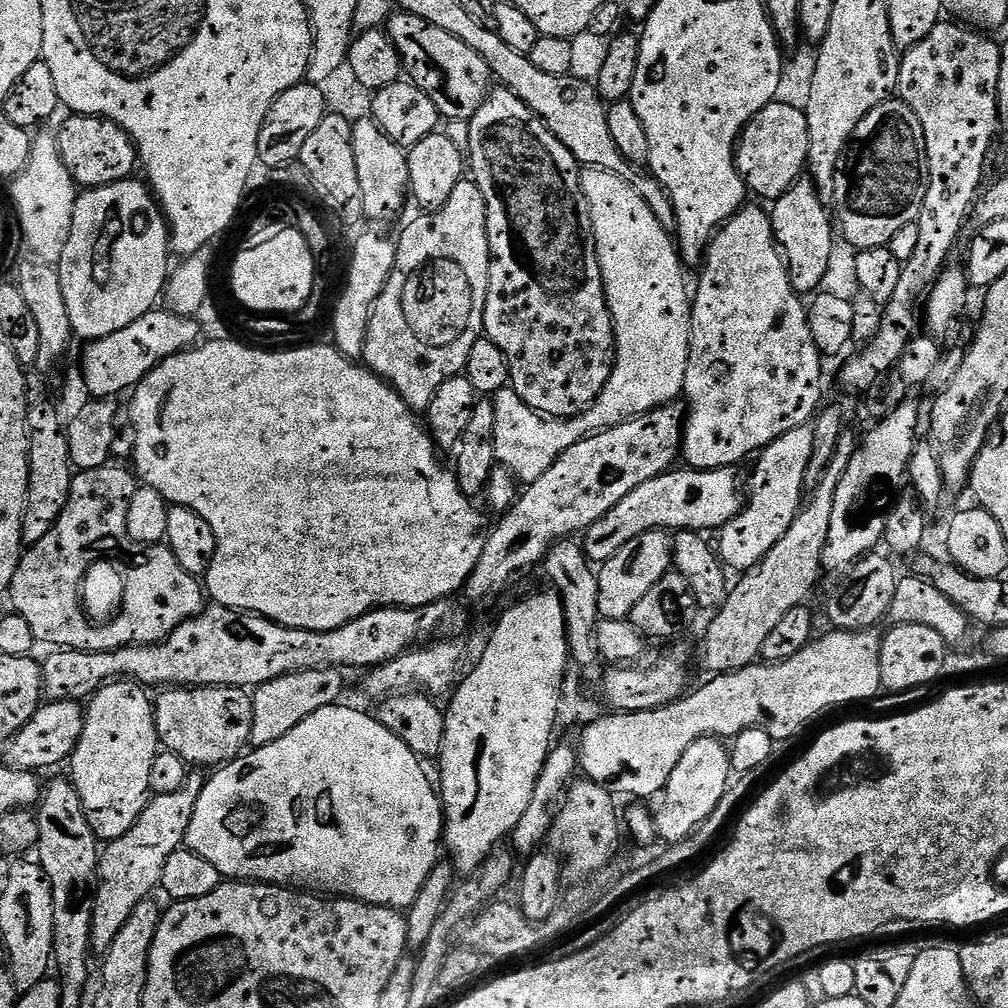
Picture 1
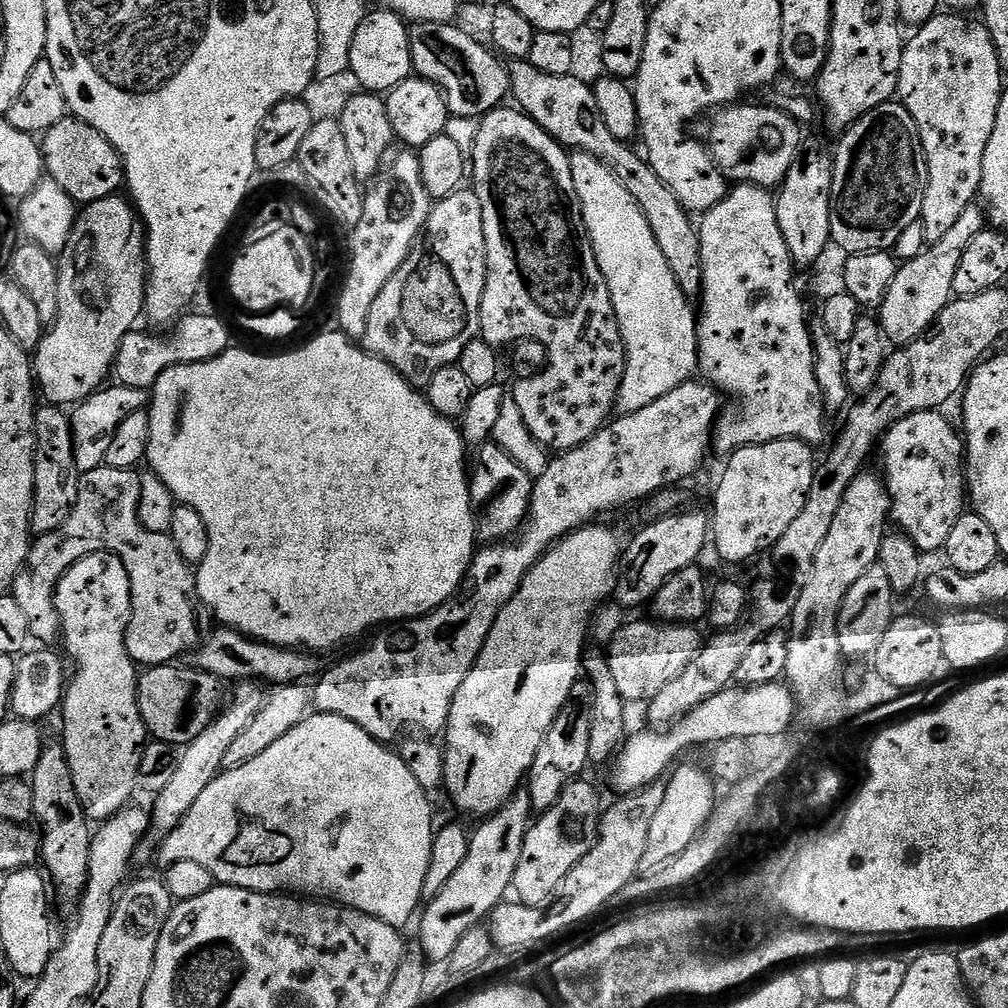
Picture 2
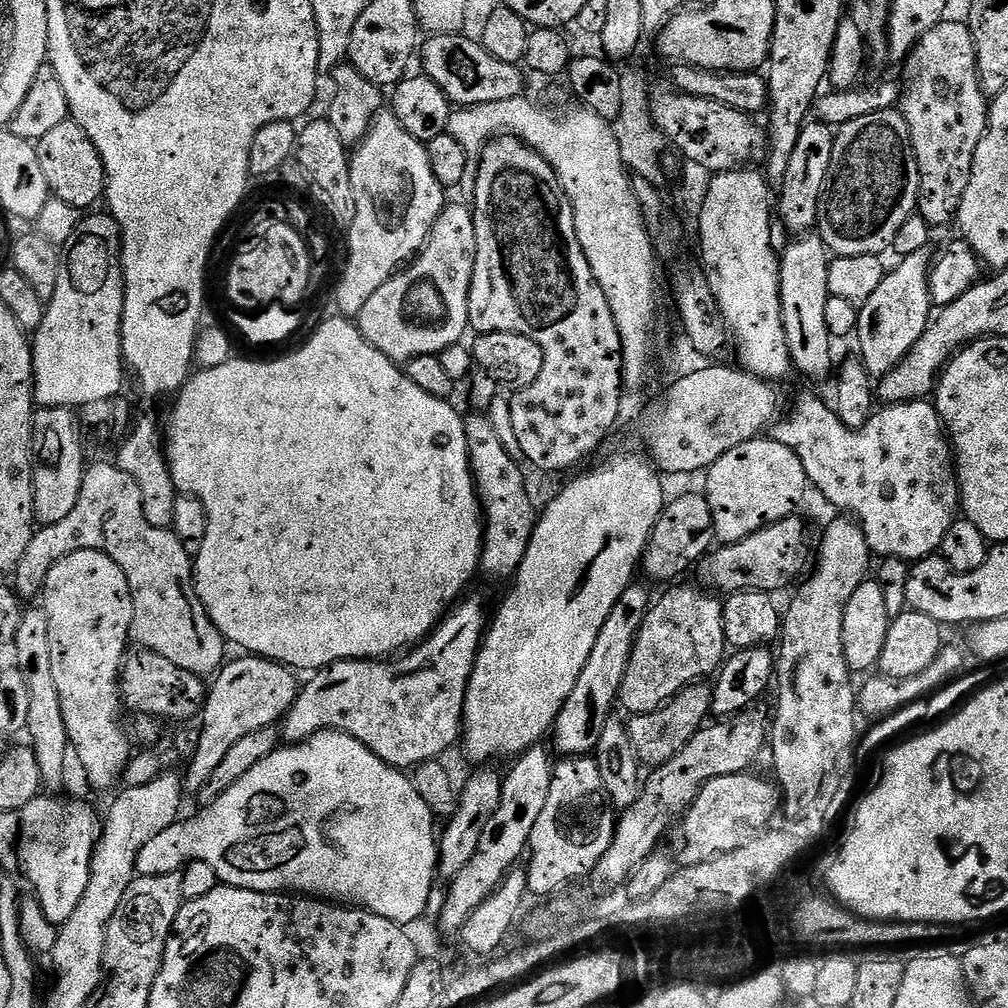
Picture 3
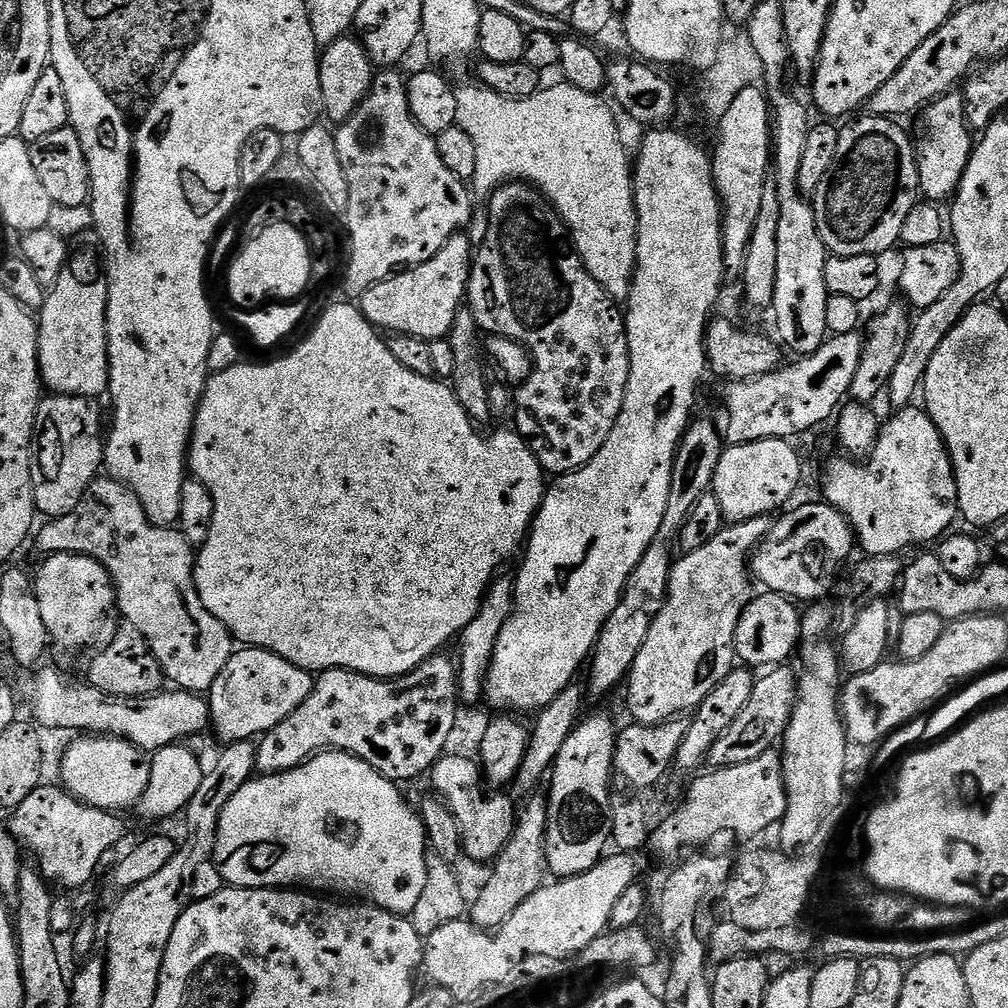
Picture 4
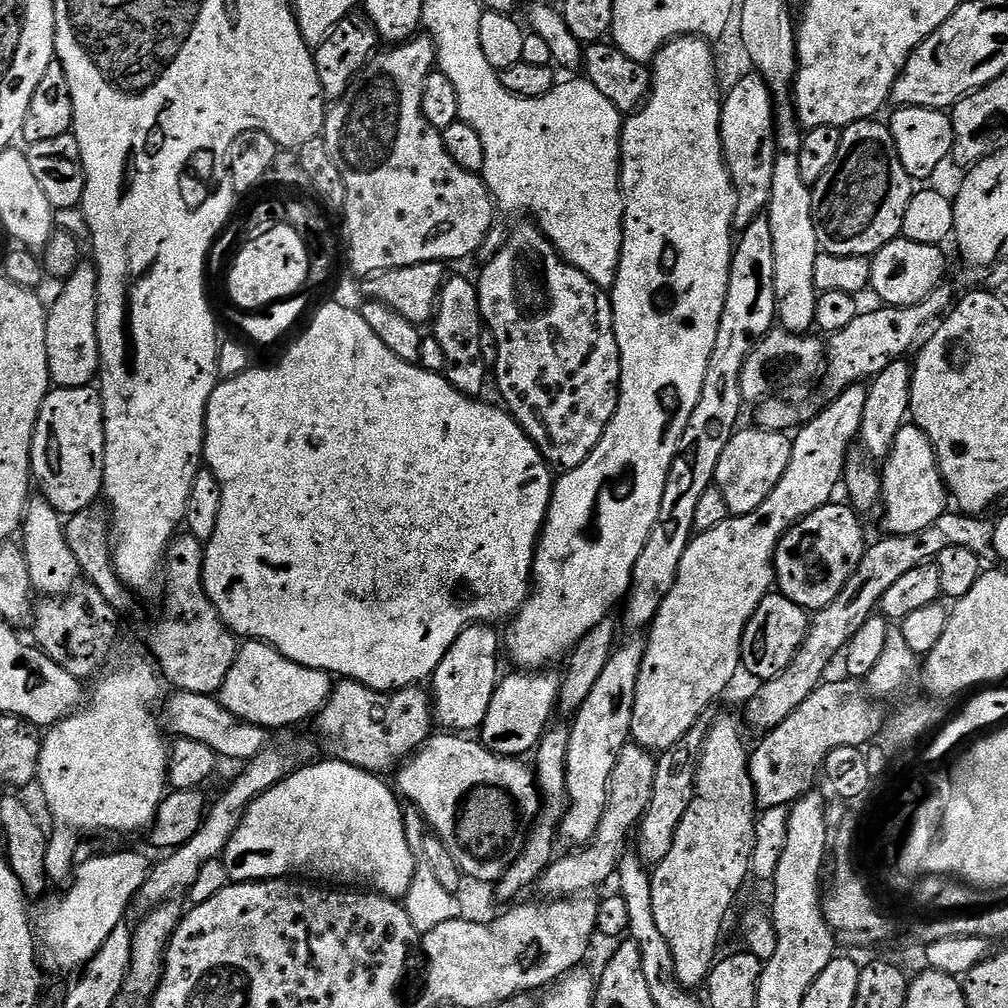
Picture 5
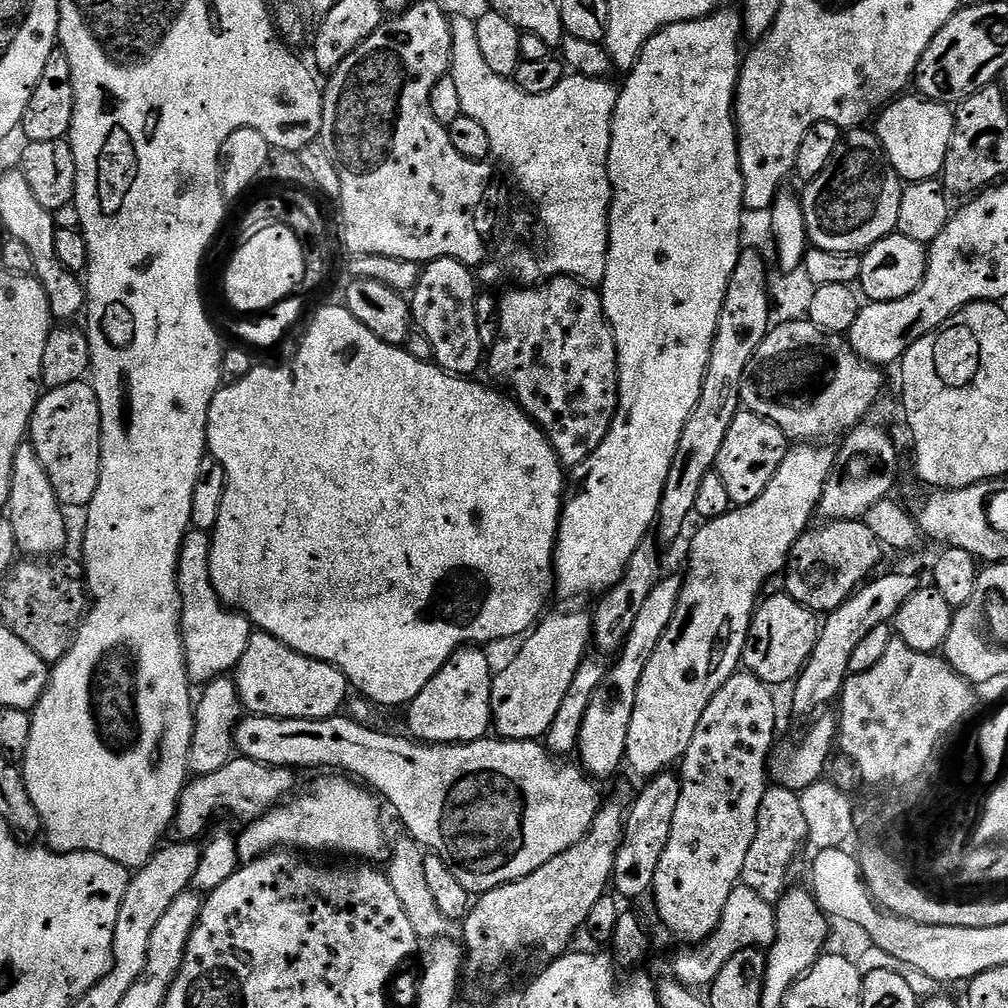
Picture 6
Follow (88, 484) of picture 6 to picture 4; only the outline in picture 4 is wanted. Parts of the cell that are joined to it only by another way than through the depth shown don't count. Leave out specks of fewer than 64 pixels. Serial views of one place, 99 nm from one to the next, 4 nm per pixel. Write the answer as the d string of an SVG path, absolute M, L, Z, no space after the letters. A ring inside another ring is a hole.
M86 396L43 397L36 411L36 431L32 454L32 489L37 513L44 518L70 514L82 494L101 475L104 462L105 433L100 432L100 408Z

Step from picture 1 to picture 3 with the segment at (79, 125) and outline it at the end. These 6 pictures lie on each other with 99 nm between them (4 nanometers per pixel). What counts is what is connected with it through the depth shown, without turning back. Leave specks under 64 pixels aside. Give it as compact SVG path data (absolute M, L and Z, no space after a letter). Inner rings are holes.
M69 118L46 133L46 138L35 141L38 163L42 166L42 174L48 183L48 191L53 197L66 206L74 206L81 210L92 210L96 203L101 203L106 192L106 177L104 163L86 130Z

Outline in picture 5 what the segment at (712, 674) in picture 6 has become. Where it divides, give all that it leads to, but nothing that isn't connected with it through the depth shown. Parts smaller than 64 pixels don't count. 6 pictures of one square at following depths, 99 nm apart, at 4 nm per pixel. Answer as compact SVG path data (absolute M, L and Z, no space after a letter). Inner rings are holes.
M859 383L851 384L839 396L829 399L827 401L829 403L828 408L822 409L809 424L807 422L801 423L795 429L794 435L791 437L792 453L790 454L790 466L786 466L786 474L782 474L778 486L774 486L774 490L770 490L770 498L766 498L766 502L762 502L762 506L758 506L758 510L750 510L750 514L742 514L741 516L729 515L728 519L718 522L718 526L714 526L705 532L696 532L692 537L692 541L686 546L686 554L682 554L682 562L678 562L678 578L674 582L674 590L670 590L670 594L664 596L664 601L658 610L658 614L653 618L650 627L647 629L644 657L640 663L640 673L638 674L638 690L634 694L634 718L632 719L631 739L635 743L642 745L643 748L647 748L649 752L659 754L666 751L667 748L673 748L684 737L686 730L690 730L695 726L705 715L704 711L727 690L728 683L736 676L736 671L738 673L741 671L740 647L742 646L744 631L754 614L754 610L758 610L762 598L769 595L774 588L776 578L776 547L778 546L778 542L797 522L802 518L806 518L806 514L814 514L814 510L833 503L835 496L832 495L835 494L836 488L838 492L844 479L846 454L849 448L853 447L854 441L860 434L862 410L866 410L867 397L867 387L863 383Z

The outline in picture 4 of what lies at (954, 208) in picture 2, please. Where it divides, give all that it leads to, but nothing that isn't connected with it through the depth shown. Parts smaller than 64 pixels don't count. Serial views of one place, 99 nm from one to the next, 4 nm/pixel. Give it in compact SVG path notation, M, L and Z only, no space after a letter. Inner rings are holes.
M952 90L928 104L923 109L922 116L924 137L918 140L916 154L920 196L928 202L948 202L960 188L974 147L974 132L969 128L968 119L964 116L964 97L959 91Z

